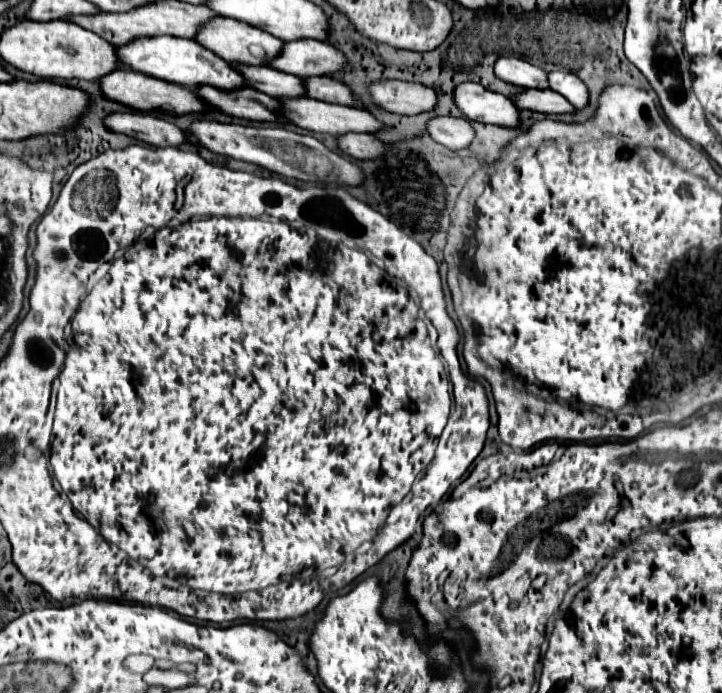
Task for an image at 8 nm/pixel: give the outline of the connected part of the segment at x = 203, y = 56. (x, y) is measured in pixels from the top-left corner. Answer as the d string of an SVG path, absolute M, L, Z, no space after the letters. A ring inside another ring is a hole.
M164 35L164 37L136 39L128 45L116 47L116 49L118 49L118 57L124 67L130 67L138 73L144 73L144 75L150 75L150 77L156 77L162 81L184 85L190 89L194 89L198 85L214 85L214 87L222 87L222 91L226 91L226 89L232 91L234 87L246 87L246 81L238 69L234 69L222 57L214 55L214 51L202 47L198 41Z

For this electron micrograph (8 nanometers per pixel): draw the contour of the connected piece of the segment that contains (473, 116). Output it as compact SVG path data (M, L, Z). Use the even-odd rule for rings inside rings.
M462 83L456 89L456 105L470 121L500 125L500 127L520 127L520 109L514 107L512 99L494 93L478 83Z

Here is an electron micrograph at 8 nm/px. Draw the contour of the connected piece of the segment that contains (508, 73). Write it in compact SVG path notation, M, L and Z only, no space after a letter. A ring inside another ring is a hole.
M502 57L494 65L498 79L524 89L548 89L546 71L516 57Z

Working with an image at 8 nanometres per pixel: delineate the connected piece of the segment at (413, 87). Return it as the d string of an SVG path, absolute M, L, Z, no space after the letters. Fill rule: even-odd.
M378 81L370 87L370 93L386 111L400 115L426 113L438 103L438 95L434 95L430 87L408 81Z

